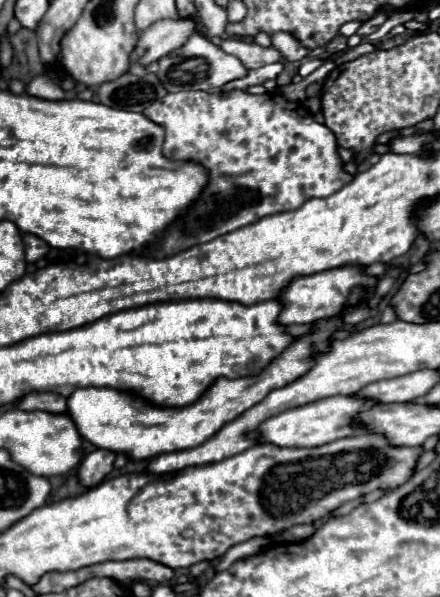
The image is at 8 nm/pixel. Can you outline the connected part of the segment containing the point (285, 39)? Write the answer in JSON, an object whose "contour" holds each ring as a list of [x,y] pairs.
{"contour":[[[276,33],[272,35],[272,47],[280,51],[280,55],[286,59],[286,61],[300,61],[308,55],[308,49],[302,47],[298,43],[296,37],[292,37],[290,33]]]}

